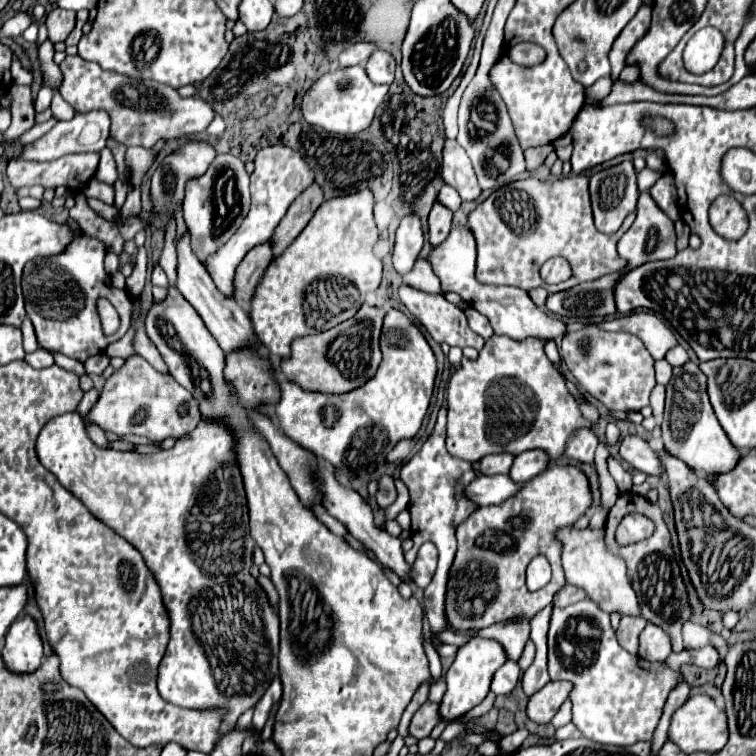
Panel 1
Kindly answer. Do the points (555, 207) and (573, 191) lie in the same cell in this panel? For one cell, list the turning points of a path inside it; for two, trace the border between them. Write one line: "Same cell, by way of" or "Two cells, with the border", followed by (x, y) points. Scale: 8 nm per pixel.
Same cell, by way of (561, 212), (567, 197)

